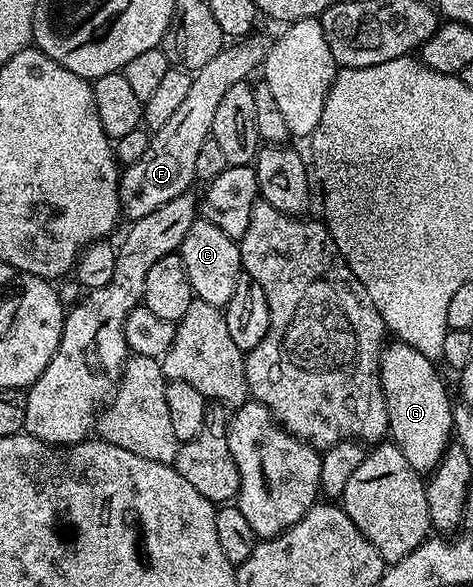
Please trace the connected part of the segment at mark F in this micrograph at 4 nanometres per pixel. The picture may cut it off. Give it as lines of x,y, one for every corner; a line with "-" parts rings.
258,33
223,45
220,53
212,56
204,68
193,71
192,88
188,88
188,97
180,103
180,109
164,123
164,128
150,134
148,152
144,152
136,164
121,171
118,199
127,219
148,216
148,212
156,212
160,204
168,204
168,200
187,193
193,187
190,185
195,185
196,156
204,140
212,137
210,129
212,120
216,120
216,104
220,104
232,84
246,82
249,74
257,71
268,56
271,39

